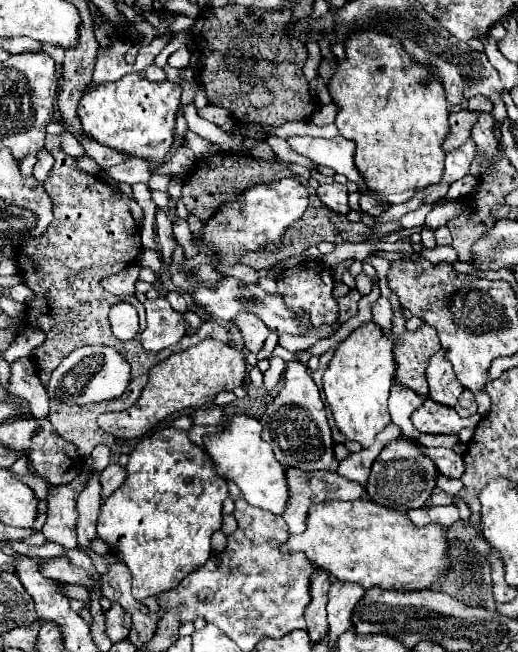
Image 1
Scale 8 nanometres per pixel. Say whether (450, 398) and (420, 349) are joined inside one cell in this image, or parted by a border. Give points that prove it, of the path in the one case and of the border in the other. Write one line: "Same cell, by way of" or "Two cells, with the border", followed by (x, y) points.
Two cells, with the border (429, 398), (429, 387), (426, 381), (425, 374), (426, 367), (428, 366), (428, 363), (430, 362), (432, 355), (435, 355), (441, 348)

